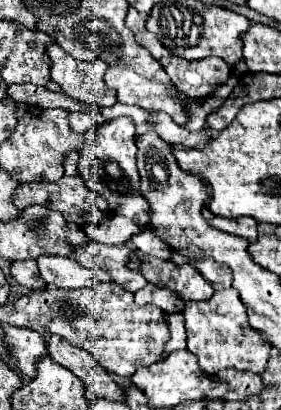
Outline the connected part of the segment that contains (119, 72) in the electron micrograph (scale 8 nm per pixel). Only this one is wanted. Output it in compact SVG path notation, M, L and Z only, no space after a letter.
M108 67L104 81L106 86L116 90L120 104L134 104L134 106L140 106L144 110L160 110L160 112L166 112L176 124L180 124L180 126L188 124L188 106L190 106L190 102L188 100L178 102L178 98L174 98L174 94L178 94L178 90L176 90L176 86L172 84L170 76L164 70L158 70L158 74L154 74L152 78L146 78L146 76L140 76L140 74L130 69Z

